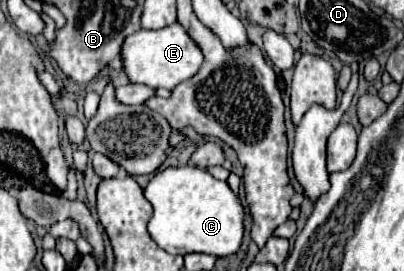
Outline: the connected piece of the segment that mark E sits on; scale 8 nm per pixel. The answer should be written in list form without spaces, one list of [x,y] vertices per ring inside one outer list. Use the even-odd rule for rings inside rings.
[[[177,21],[173,25],[167,25],[159,31],[139,29],[137,33],[129,35],[121,47],[123,51],[123,65],[125,73],[133,83],[143,83],[149,87],[165,87],[175,89],[175,85],[191,79],[199,67],[203,65],[203,53],[195,41],[187,35],[183,25]]]

